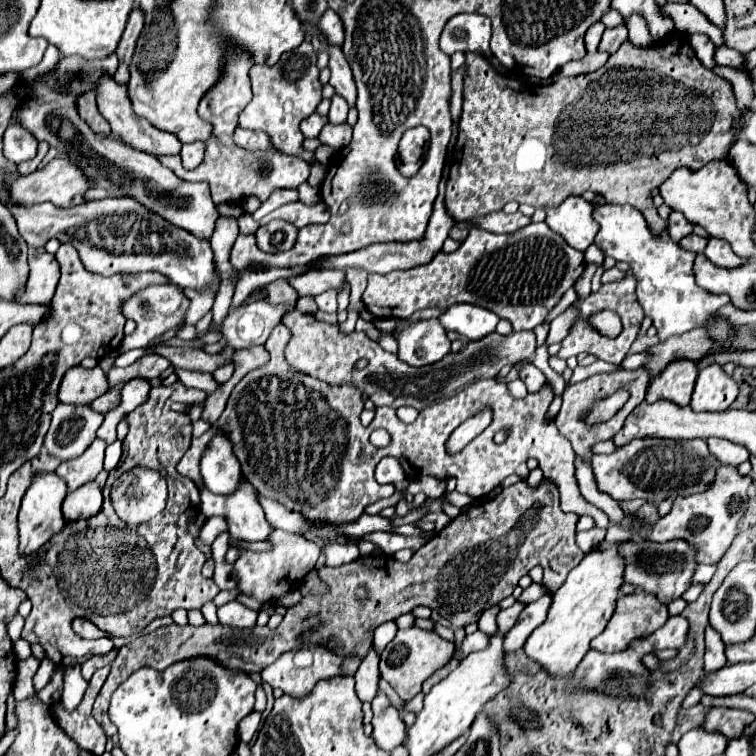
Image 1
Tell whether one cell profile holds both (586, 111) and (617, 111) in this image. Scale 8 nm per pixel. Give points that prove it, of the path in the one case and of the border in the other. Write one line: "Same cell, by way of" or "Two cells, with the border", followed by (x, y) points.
Same cell, by way of (601, 114)

